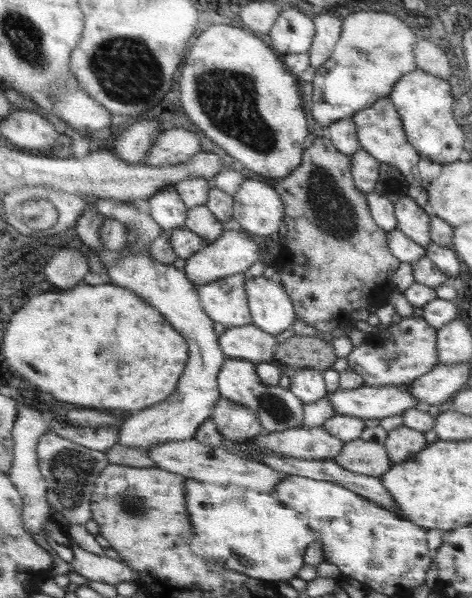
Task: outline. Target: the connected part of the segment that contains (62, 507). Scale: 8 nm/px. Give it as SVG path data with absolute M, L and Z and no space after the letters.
M45 433L39 441L39 465L49 483L49 503L61 515L65 515L67 523L85 525L93 519L93 493L95 483L99 481L101 473L111 465L107 453L87 449L75 441L69 441L57 433Z

